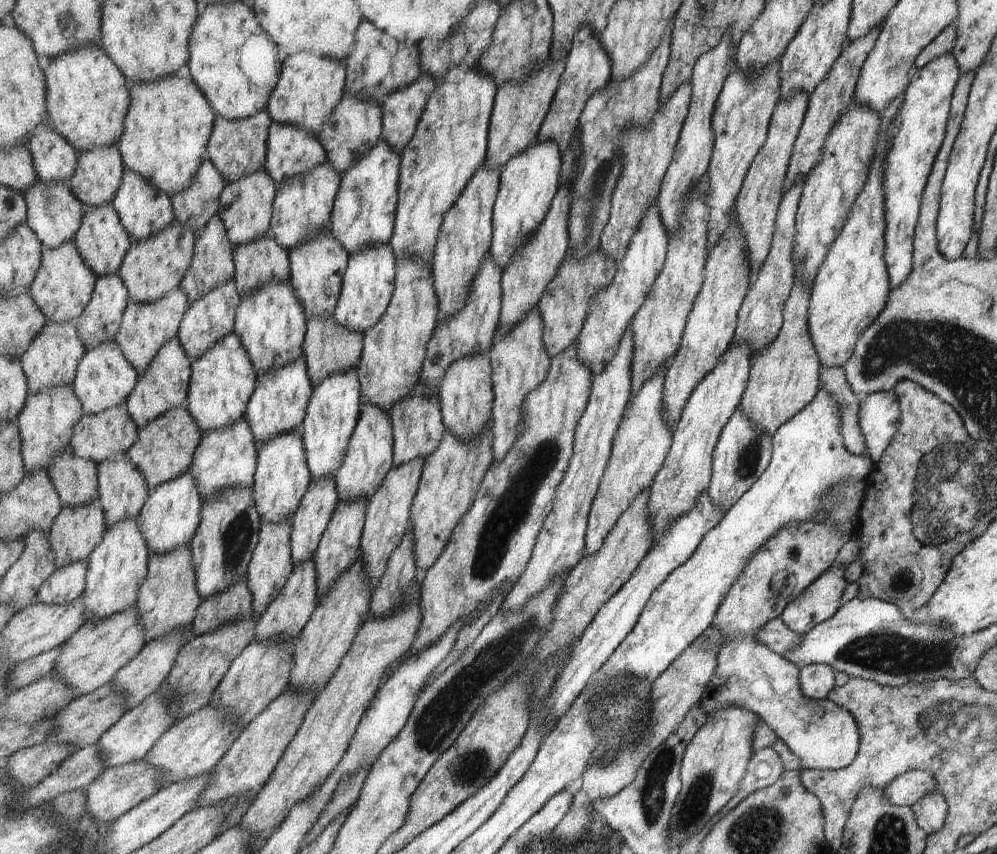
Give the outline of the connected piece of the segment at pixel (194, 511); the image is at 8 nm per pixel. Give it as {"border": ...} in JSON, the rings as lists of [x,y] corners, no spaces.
{"border":[[[189,469],[189,472],[185,472],[181,478],[175,478],[171,482],[165,482],[165,484],[150,490],[150,498],[147,499],[137,518],[140,522],[141,532],[149,544],[150,556],[153,554],[165,556],[169,552],[177,550],[179,546],[189,546],[193,542],[195,534],[199,530],[199,524],[203,520],[203,499],[197,488],[195,476]]]}

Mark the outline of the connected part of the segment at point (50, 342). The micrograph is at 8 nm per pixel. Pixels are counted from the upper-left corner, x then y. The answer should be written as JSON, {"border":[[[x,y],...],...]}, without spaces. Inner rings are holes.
{"border":[[[75,321],[48,322],[22,358],[23,372],[29,383],[29,394],[39,394],[49,388],[59,388],[61,384],[74,384],[86,349],[85,344],[79,338]]]}

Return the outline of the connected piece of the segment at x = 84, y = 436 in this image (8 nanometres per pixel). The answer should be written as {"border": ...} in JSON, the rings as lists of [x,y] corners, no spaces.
{"border":[[[127,403],[113,406],[109,410],[104,410],[99,414],[87,414],[83,416],[81,422],[75,427],[70,449],[75,456],[92,460],[99,466],[101,462],[109,462],[115,460],[121,454],[128,454],[131,448],[135,446],[135,442],[139,438],[139,428],[135,426],[133,418],[127,412]]]}

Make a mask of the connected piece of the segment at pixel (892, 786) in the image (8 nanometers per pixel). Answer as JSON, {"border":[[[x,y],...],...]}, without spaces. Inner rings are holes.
{"border":[[[912,770],[899,774],[882,789],[889,804],[910,807],[933,788],[936,788],[936,782],[929,772]]]}

